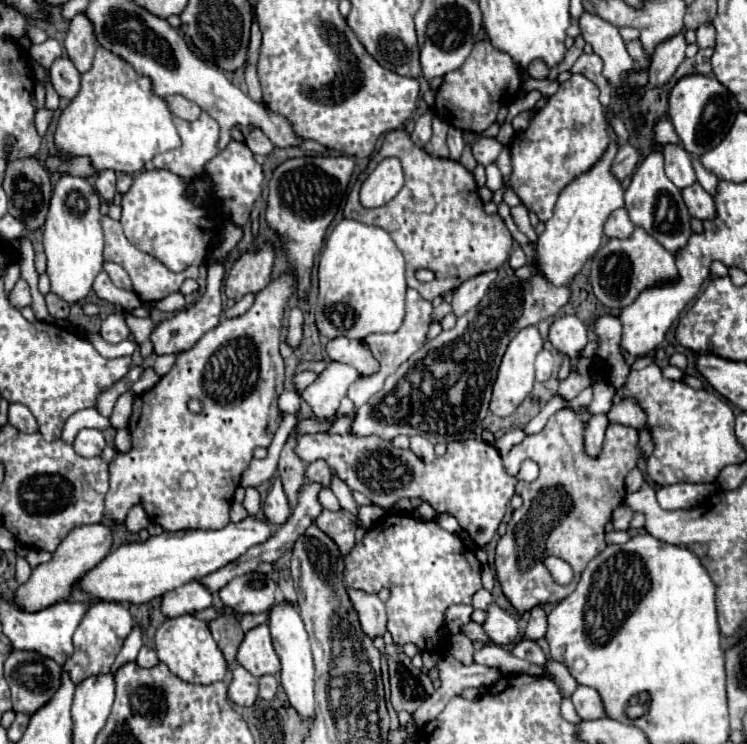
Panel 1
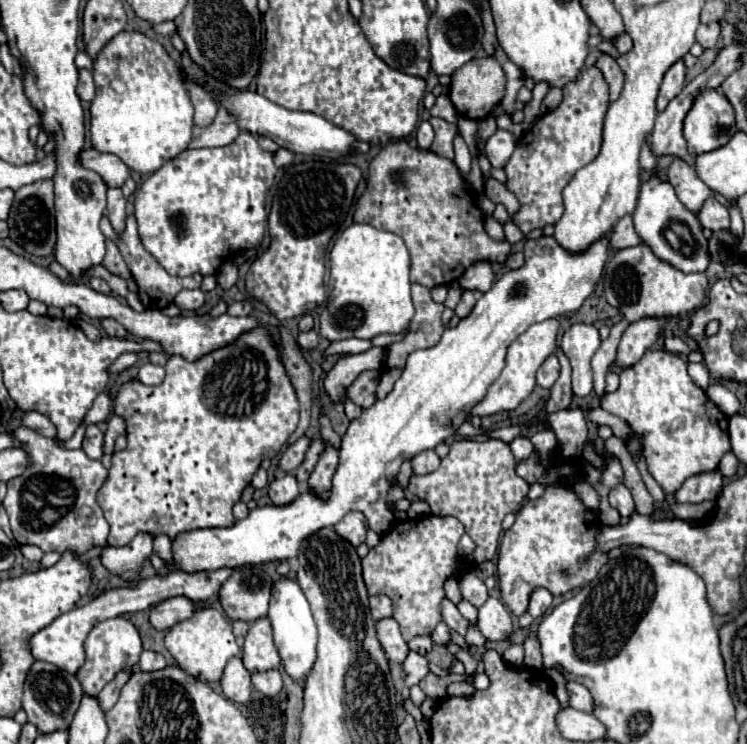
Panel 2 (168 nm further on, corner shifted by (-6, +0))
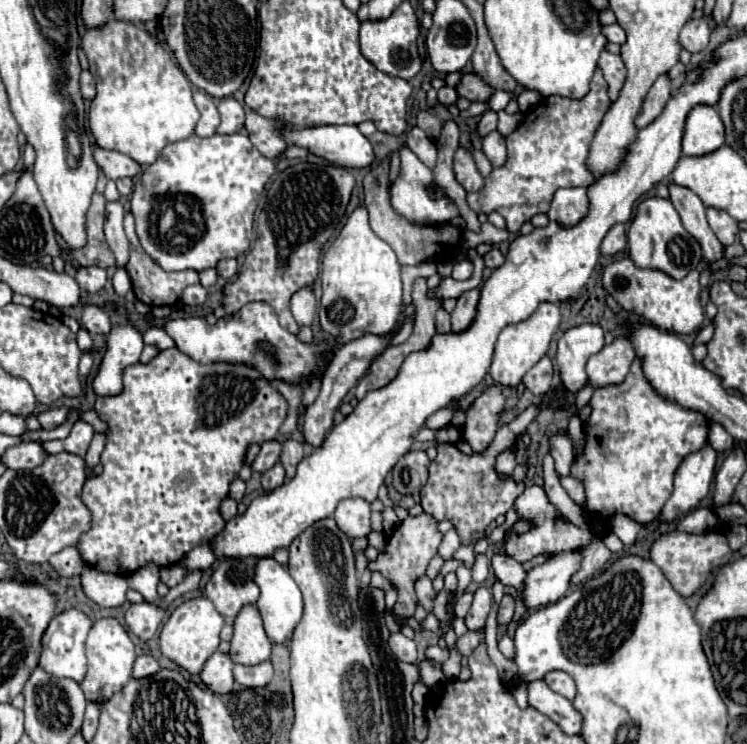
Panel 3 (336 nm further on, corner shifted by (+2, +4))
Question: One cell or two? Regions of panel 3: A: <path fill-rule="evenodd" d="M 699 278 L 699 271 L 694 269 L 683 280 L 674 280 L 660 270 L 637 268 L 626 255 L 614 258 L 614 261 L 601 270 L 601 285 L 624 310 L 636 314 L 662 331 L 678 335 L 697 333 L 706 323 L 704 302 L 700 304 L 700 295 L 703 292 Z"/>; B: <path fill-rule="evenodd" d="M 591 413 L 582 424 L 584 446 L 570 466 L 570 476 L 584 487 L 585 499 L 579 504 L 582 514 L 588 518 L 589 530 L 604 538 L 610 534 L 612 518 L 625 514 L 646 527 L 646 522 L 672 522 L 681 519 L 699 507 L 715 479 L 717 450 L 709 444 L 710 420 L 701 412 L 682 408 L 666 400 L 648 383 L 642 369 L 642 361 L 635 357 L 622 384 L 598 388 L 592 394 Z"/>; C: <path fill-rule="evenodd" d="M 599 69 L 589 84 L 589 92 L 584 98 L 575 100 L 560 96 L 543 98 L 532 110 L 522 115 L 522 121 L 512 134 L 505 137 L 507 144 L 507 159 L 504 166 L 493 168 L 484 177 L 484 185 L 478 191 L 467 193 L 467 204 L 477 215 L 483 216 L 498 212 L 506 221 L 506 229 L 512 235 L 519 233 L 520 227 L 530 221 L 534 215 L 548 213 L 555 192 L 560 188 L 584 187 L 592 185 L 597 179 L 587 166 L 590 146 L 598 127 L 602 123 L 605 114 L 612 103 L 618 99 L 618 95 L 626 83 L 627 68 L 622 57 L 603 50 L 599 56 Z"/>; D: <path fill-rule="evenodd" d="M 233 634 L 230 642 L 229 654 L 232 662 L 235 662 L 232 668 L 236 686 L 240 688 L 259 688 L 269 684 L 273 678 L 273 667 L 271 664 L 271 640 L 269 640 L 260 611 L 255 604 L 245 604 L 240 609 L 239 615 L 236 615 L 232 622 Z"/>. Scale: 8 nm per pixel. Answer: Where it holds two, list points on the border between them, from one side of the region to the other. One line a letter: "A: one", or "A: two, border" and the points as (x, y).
A: one
B: two, border (708, 443), (688, 453), (677, 466), (672, 480), (671, 494), (663, 504), (657, 520)
C: two, border (599, 69), (608, 87), (607, 96), (612, 102)
D: two, border (270, 659), (264, 659), (253, 664), (235, 663)

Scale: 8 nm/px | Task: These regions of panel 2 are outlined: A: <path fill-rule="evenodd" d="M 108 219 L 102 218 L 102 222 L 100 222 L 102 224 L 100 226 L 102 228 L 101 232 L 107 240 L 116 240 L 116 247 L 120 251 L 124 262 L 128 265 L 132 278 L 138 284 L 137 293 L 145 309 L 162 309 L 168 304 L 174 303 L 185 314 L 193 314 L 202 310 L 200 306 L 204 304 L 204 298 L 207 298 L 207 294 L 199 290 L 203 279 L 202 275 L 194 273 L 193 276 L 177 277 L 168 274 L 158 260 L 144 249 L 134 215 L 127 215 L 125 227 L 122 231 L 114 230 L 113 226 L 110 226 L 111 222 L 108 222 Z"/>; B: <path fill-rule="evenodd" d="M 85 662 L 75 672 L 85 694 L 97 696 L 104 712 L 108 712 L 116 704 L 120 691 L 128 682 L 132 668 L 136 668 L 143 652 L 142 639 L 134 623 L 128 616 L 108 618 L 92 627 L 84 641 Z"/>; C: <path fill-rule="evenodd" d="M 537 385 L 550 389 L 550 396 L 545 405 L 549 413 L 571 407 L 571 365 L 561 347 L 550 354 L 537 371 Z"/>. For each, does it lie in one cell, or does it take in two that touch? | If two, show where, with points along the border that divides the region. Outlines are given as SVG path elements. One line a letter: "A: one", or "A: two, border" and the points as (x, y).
A: two, border (198, 289), (183, 288), (173, 298), (173, 302)
B: two, border (130, 670), (121, 670), (97, 695)
C: two, border (554, 353), (560, 365), (560, 370), (550, 389)

